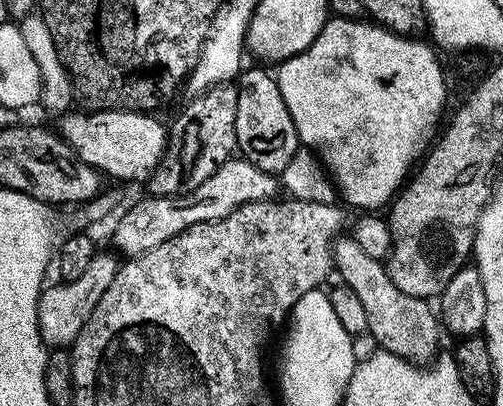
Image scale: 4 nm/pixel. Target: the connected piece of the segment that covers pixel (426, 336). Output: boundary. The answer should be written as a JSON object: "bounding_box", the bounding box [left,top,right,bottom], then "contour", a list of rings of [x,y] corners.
{"bounding_box":[334,237,441,364],"contour":[[[354,237],[334,239],[334,269],[337,274],[339,270],[340,276],[351,285],[356,300],[363,305],[368,332],[379,341],[377,343],[382,349],[416,364],[426,363],[436,353],[435,345],[441,335],[440,319],[430,301],[401,293],[393,280],[389,280],[384,263],[379,261],[378,257],[368,254]]]}

